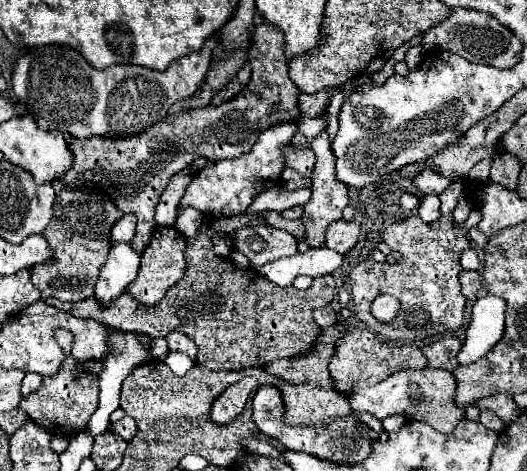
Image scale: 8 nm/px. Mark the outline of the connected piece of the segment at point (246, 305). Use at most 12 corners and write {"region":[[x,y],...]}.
{"region":[[258,213],[205,217],[155,305],[123,293],[103,323],[189,335],[207,369],[305,355],[331,275],[277,287],[213,253]]}

